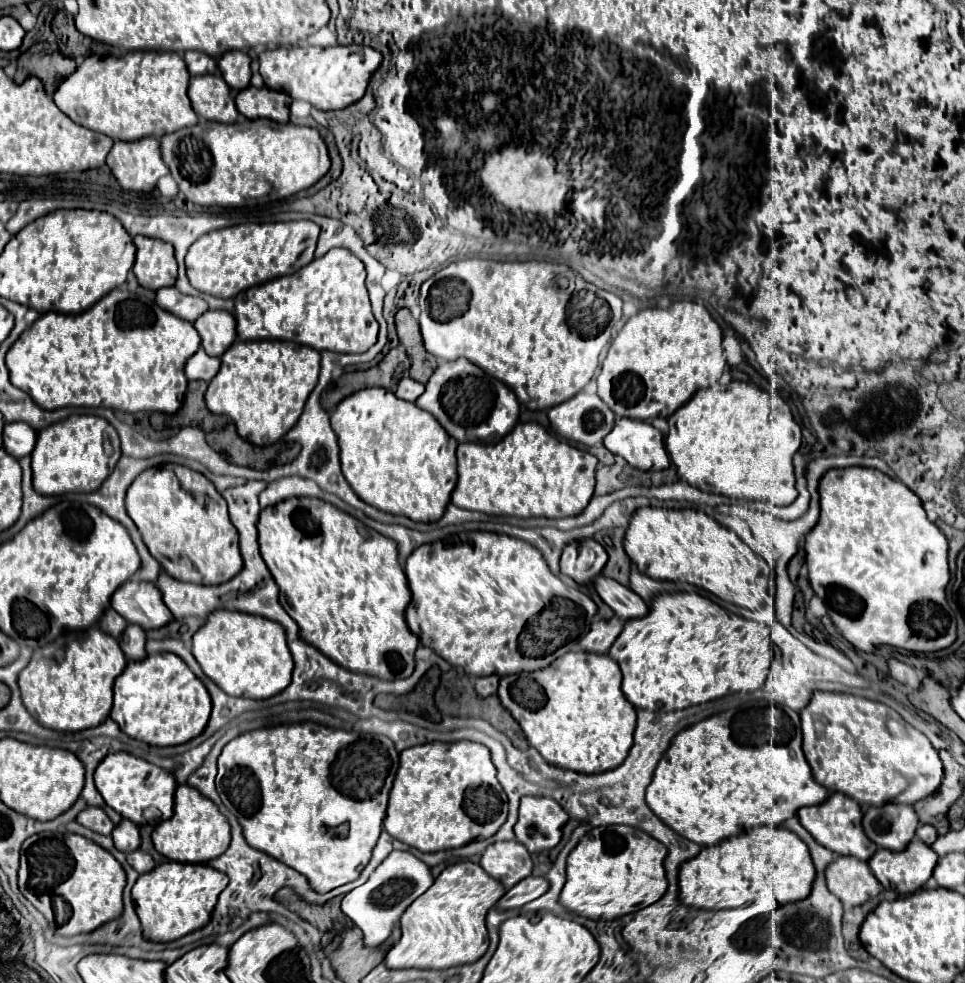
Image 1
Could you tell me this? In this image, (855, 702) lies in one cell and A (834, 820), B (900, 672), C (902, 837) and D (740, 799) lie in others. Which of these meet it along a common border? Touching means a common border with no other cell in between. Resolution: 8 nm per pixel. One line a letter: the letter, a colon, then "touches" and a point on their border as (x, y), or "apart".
A: touches (850, 797)
B: apart
C: touches (889, 802)
D: touches (808, 762)

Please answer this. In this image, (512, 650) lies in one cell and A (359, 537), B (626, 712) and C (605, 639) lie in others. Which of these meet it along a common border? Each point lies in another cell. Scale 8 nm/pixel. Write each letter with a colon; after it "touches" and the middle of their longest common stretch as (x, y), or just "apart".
A: touches (407, 605)
B: touches (537, 669)
C: touches (587, 631)

